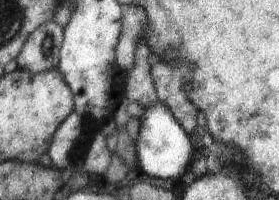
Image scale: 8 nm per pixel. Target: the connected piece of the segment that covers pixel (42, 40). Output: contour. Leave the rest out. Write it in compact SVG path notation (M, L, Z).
M55 21L40 26L16 58L18 68L33 73L47 72L60 65L60 50L63 48L64 29Z

